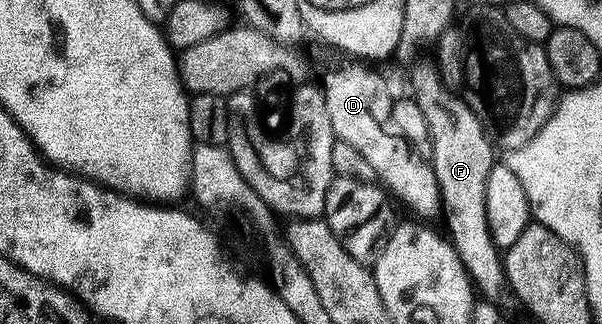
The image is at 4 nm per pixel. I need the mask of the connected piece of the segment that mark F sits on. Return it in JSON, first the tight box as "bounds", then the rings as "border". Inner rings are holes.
{"bounds":[410,61,506,299],"border":[[[428,61],[413,67],[410,95],[418,103],[430,131],[430,164],[438,179],[443,210],[449,217],[446,233],[475,288],[488,296],[485,298],[496,299],[492,297],[499,295],[506,278],[501,250],[492,244],[486,219],[486,179],[494,164],[494,145],[467,100],[461,94],[459,97],[451,93],[449,82],[441,76],[439,68]]]}

